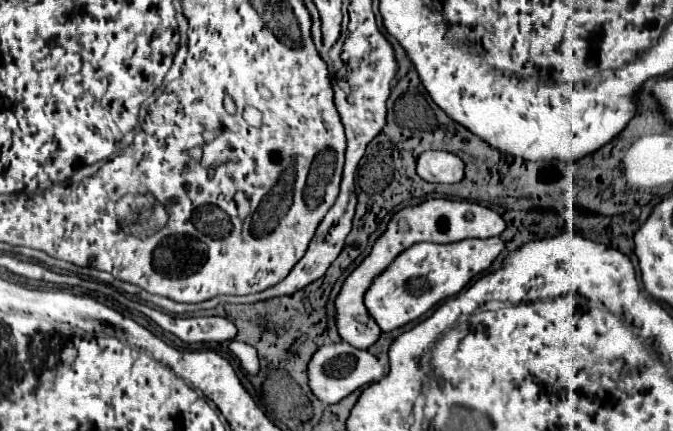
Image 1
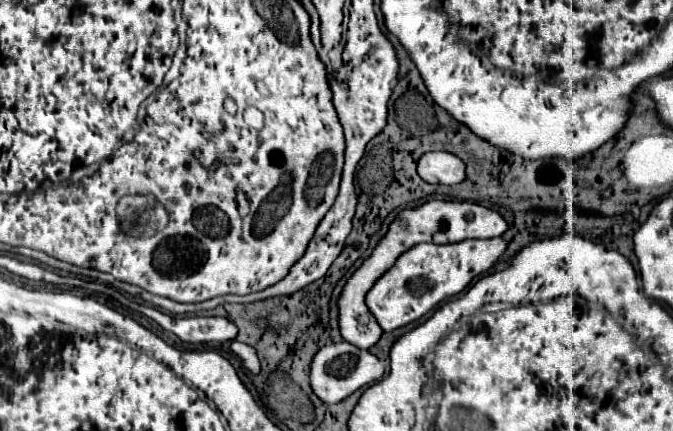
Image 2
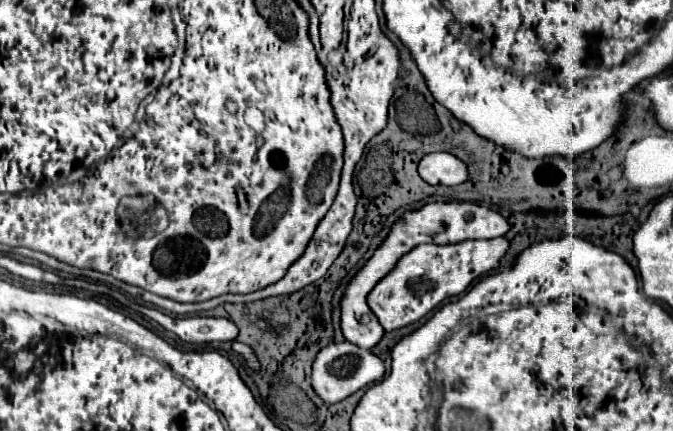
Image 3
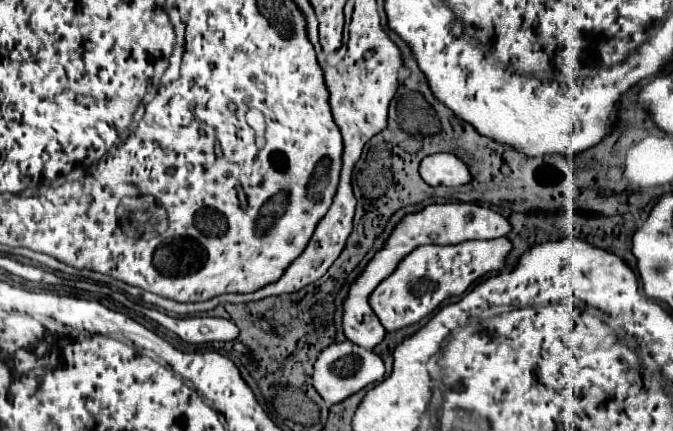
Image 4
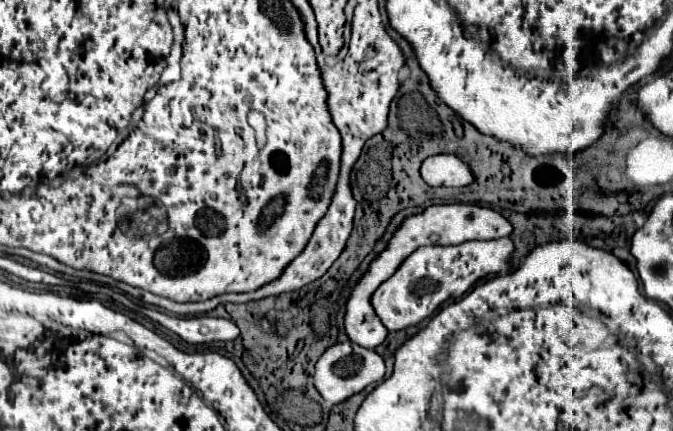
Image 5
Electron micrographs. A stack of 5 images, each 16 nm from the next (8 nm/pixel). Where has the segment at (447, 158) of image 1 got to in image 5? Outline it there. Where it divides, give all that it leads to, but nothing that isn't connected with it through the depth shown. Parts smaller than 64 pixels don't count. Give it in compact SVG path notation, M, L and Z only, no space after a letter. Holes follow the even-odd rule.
M448 154L426 158L422 162L420 174L430 186L448 186L448 188L470 186L476 180L468 164L464 164L458 156Z

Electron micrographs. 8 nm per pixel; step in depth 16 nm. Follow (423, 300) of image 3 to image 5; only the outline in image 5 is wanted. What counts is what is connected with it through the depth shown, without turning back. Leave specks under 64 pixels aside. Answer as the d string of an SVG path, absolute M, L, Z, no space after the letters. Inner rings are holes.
M512 238L478 240L460 246L418 248L414 256L408 256L396 274L374 292L372 306L390 332L416 326L432 316L446 300L464 296L480 278L486 278L488 274L500 276L508 272L514 250L516 246Z

